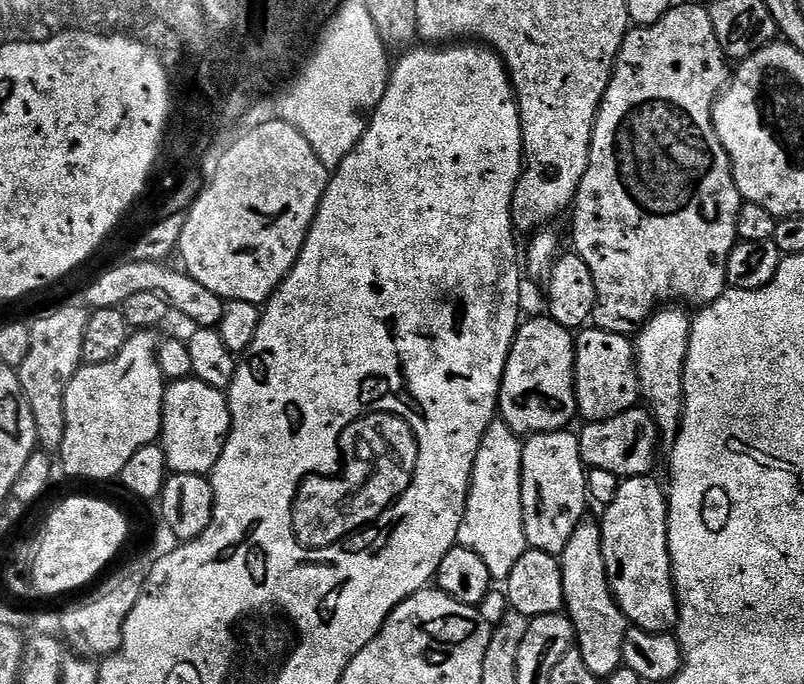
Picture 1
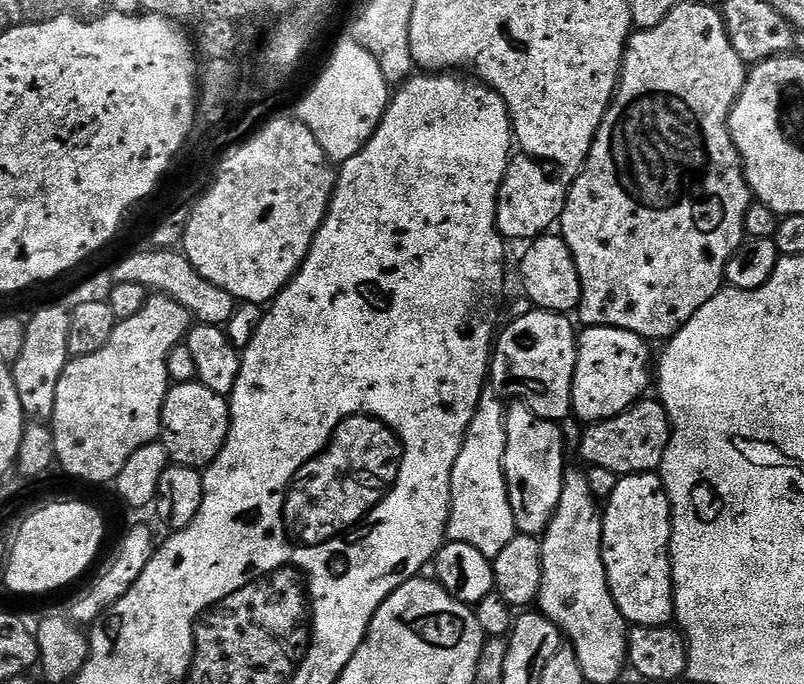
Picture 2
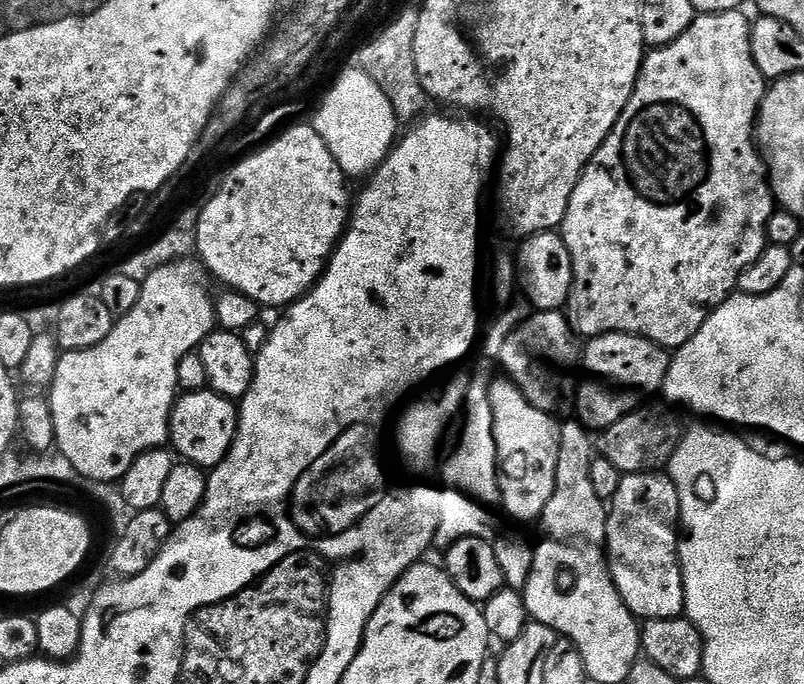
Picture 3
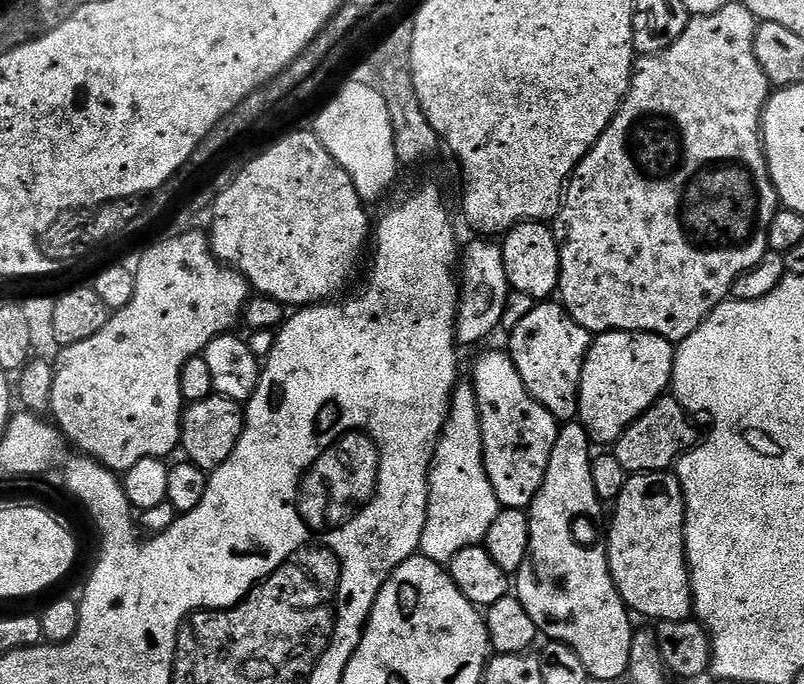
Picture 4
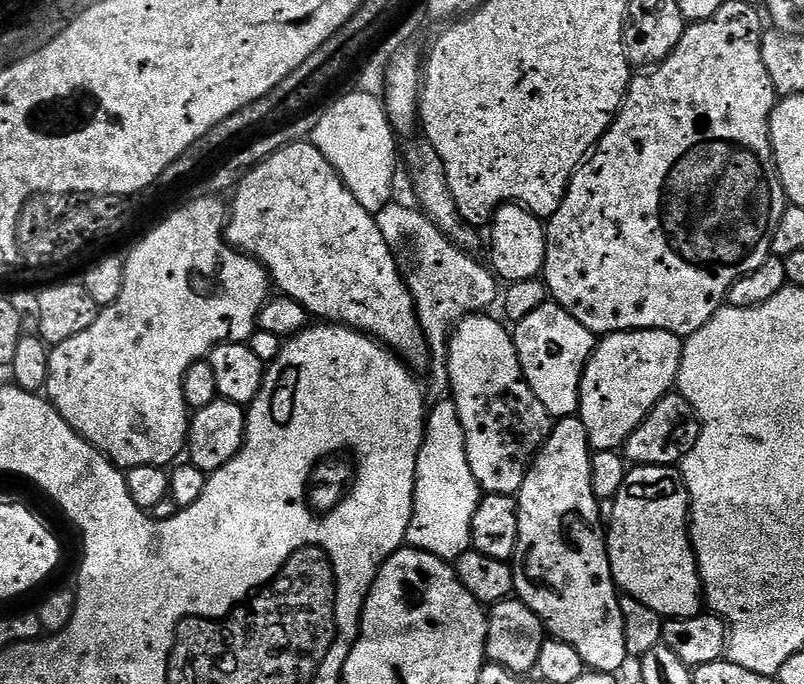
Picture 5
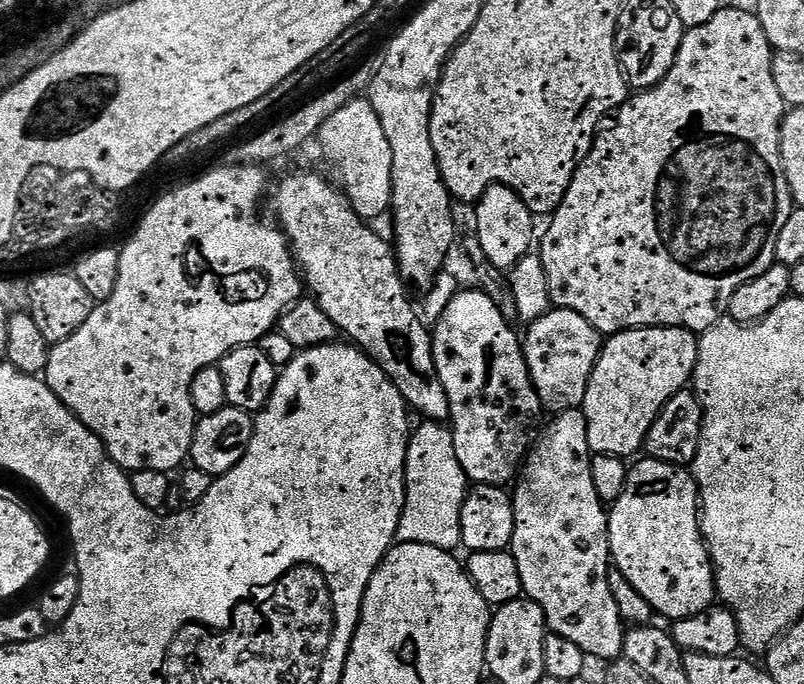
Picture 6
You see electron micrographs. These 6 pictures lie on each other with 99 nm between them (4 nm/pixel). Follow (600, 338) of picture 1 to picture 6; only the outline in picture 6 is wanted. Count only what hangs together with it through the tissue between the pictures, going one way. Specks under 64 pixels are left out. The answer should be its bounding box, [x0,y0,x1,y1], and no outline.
[582,328,699,458]

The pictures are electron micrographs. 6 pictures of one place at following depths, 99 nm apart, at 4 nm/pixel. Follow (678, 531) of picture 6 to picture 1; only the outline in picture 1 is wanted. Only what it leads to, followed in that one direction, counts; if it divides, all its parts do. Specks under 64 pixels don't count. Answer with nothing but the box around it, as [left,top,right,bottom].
[600,475,680,632]

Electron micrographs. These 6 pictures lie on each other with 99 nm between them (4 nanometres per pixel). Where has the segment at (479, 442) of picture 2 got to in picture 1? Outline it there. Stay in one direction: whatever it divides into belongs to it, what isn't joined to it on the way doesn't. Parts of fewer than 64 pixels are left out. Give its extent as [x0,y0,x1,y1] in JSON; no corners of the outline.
[458,420,529,582]

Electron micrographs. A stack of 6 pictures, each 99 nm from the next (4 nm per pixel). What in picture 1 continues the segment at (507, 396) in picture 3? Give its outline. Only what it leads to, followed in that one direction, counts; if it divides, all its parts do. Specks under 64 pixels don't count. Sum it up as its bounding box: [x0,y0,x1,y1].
[522,431,590,557]

